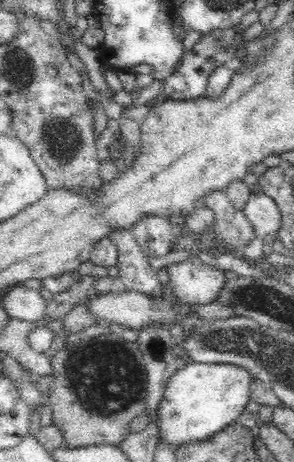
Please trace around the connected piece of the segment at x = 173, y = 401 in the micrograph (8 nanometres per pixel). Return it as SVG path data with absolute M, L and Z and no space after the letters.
M191 361L176 370L167 381L158 409L159 442L178 444L210 439L246 410L251 397L251 373L235 364L205 364Z

